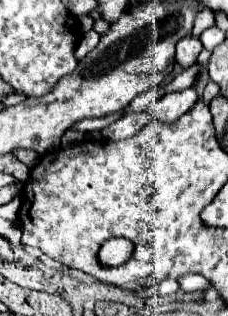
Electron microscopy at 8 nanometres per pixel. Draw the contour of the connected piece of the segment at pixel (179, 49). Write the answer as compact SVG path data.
M184 37L176 45L176 61L182 67L190 67L190 65L196 63L200 51L202 51L202 43L196 37Z

